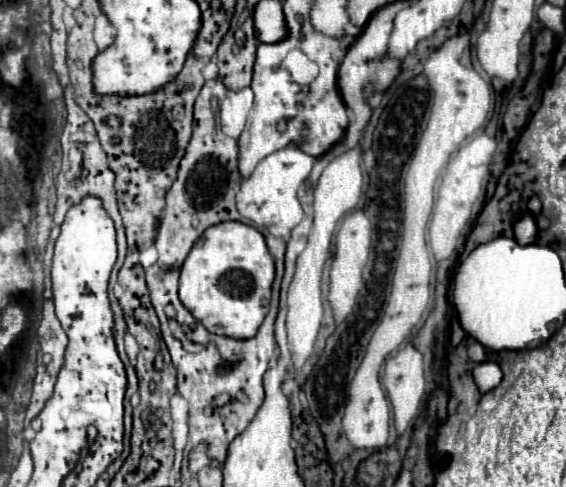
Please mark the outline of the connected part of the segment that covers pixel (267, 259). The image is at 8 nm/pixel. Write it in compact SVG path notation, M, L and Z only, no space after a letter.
M224 221L208 227L188 253L182 271L178 295L184 307L212 333L248 339L256 335L268 313L270 287L274 281L274 259L266 247L264 235L244 223Z

